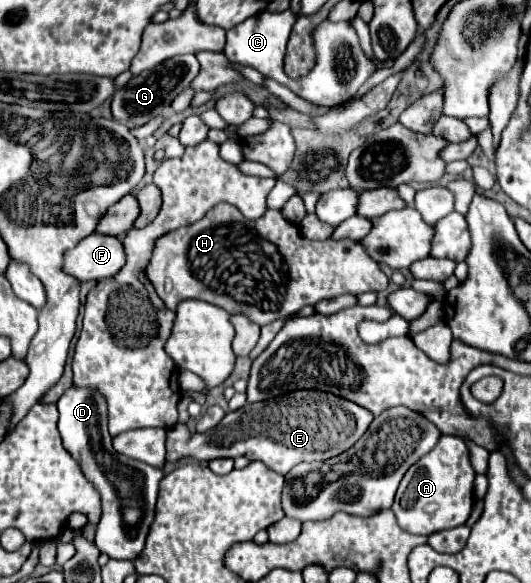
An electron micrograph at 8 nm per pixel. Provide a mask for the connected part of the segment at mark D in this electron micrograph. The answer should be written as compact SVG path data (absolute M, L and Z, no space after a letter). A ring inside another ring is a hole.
M72 385L64 391L56 405L60 411L58 429L66 449L82 465L86 479L92 481L102 493L102 517L96 529L94 543L100 553L106 553L110 559L134 561L144 549L148 527L154 519L158 483L164 477L164 469L114 453L112 437L108 433L106 399L100 391Z

